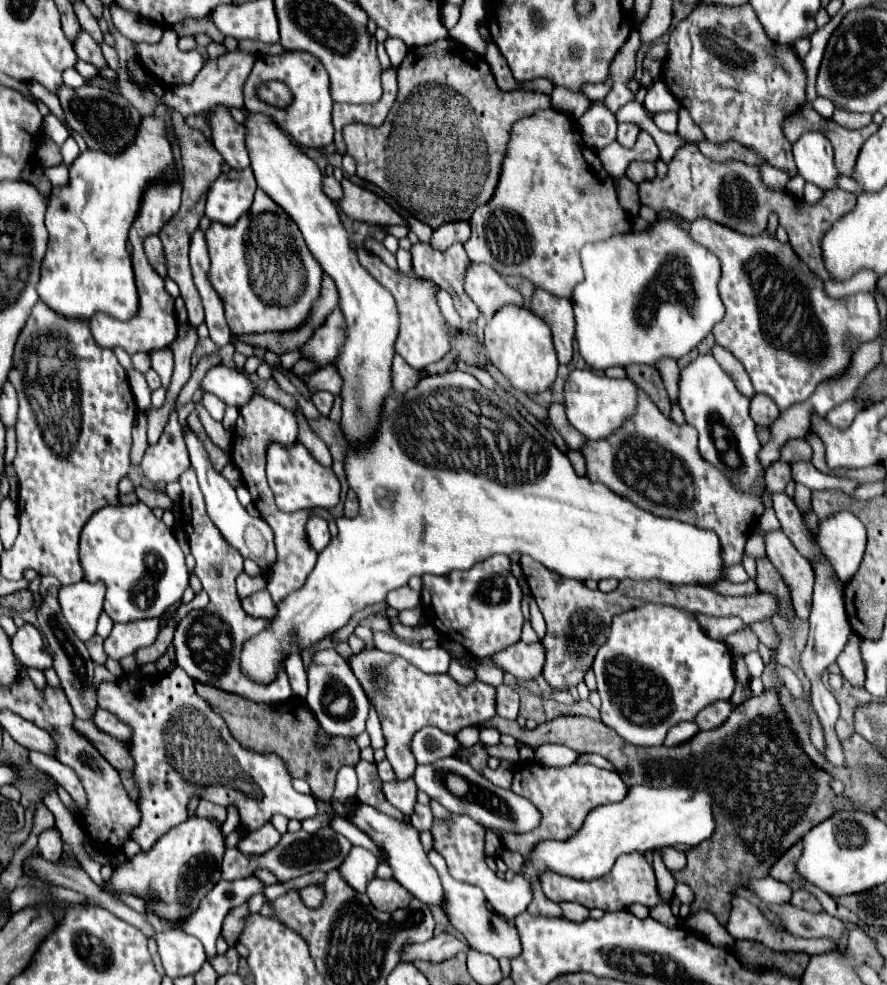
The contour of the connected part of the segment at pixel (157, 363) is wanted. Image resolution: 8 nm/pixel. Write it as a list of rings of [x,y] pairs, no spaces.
[[[170,348],[157,350],[150,353],[152,369],[154,369],[160,377],[161,385],[168,389],[171,376],[174,370],[174,356]]]

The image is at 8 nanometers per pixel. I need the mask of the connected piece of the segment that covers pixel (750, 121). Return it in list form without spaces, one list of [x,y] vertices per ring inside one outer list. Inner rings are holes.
[[[698,4],[698,8],[682,20],[672,32],[668,42],[668,58],[664,64],[664,82],[668,84],[670,92],[676,96],[680,106],[684,106],[692,120],[700,126],[706,140],[724,144],[724,142],[740,142],[742,146],[754,150],[762,160],[770,166],[784,170],[790,178],[798,174],[796,164],[792,160],[792,144],[784,136],[784,122],[800,108],[806,106],[806,72],[802,60],[796,56],[794,46],[778,46],[772,44],[766,36],[762,24],[758,22],[754,10],[748,4],[742,6],[712,6],[712,4]],[[688,40],[688,48],[680,48]]]

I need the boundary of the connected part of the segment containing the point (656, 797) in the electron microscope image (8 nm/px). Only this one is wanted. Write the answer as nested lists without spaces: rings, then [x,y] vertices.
[[[698,782],[696,786],[692,784],[682,784],[682,786],[666,786],[666,788],[652,788],[652,786],[632,786],[628,796],[622,802],[608,804],[608,806],[598,806],[598,810],[592,810],[578,834],[574,834],[566,842],[542,842],[532,850],[532,860],[524,864],[522,876],[526,880],[530,878],[540,878],[544,868],[550,868],[558,874],[576,878],[576,880],[594,880],[610,872],[614,866],[616,858],[622,854],[630,852],[648,852],[654,848],[662,846],[674,846],[674,844],[690,844],[698,846],[706,838],[712,836],[716,828],[716,818],[712,812],[712,806],[716,804],[714,794],[706,786],[706,782]]]

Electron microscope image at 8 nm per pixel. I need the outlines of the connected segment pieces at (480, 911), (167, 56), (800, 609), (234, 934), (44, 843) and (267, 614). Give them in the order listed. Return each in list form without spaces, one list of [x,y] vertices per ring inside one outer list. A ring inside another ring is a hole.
[[[432,850],[428,854],[428,858],[430,858],[430,864],[438,870],[444,892],[446,892],[446,898],[448,898],[446,914],[448,914],[450,922],[454,924],[454,928],[460,930],[466,936],[470,948],[476,950],[476,952],[482,952],[482,954],[492,954],[496,960],[500,960],[500,958],[508,958],[508,960],[516,958],[522,952],[522,946],[520,946],[520,938],[518,938],[518,932],[516,932],[514,924],[510,924],[508,920],[504,920],[500,914],[492,912],[490,908],[486,908],[486,898],[482,896],[482,890],[478,886],[456,882],[448,874],[448,870],[444,866],[444,858],[440,858],[436,854],[436,850]]]
[[[170,28],[164,30],[158,44],[136,44],[136,58],[144,70],[164,86],[192,84],[204,66],[204,58],[198,50],[178,50],[178,36]]]
[[[772,530],[764,534],[766,556],[780,570],[786,586],[792,590],[792,606],[796,616],[808,618],[812,608],[814,590],[814,570],[810,562],[792,546],[782,530]]]
[[[244,904],[244,906],[232,910],[232,914],[228,914],[228,918],[224,920],[222,936],[226,938],[226,942],[228,942],[230,946],[236,946],[236,944],[238,944],[238,936],[240,936],[242,926],[244,926],[242,922],[244,922],[244,918],[246,918],[248,914],[250,914],[250,912],[248,912],[248,906]]]
[[[56,828],[44,830],[38,838],[38,850],[48,862],[58,862],[62,856],[62,838]]]
[[[260,590],[260,592],[244,598],[242,608],[252,618],[272,618],[276,604],[272,602],[272,596],[268,594],[268,590]]]

